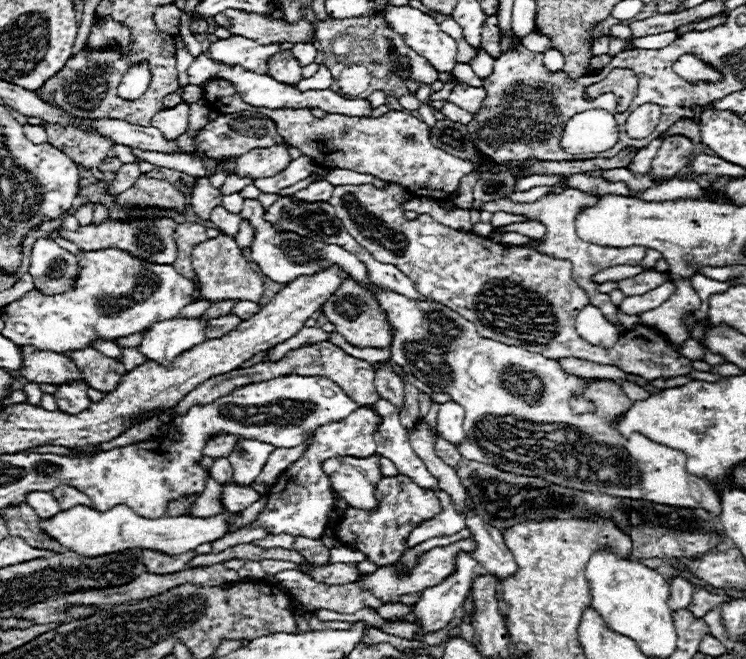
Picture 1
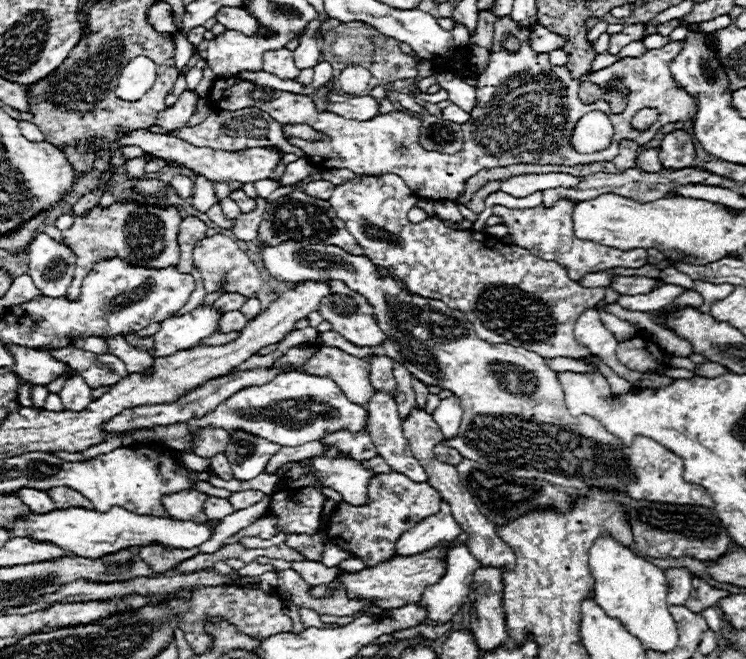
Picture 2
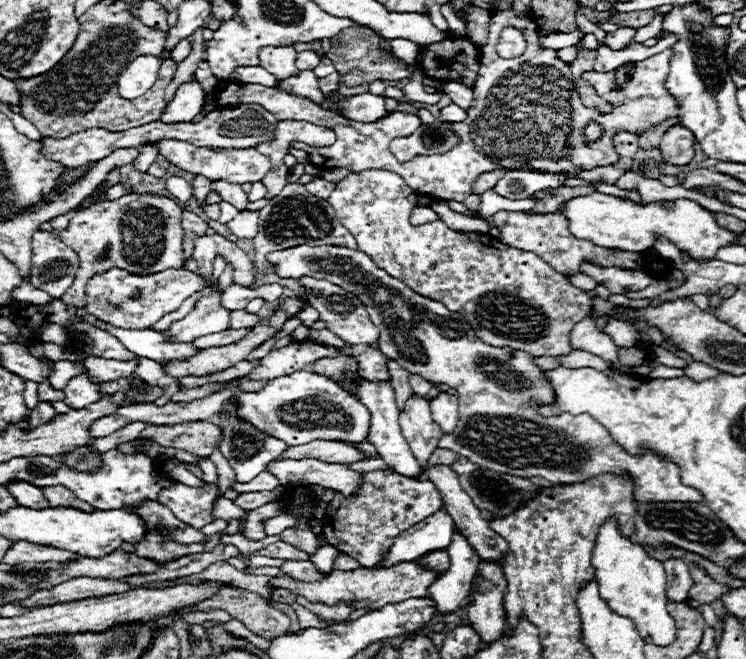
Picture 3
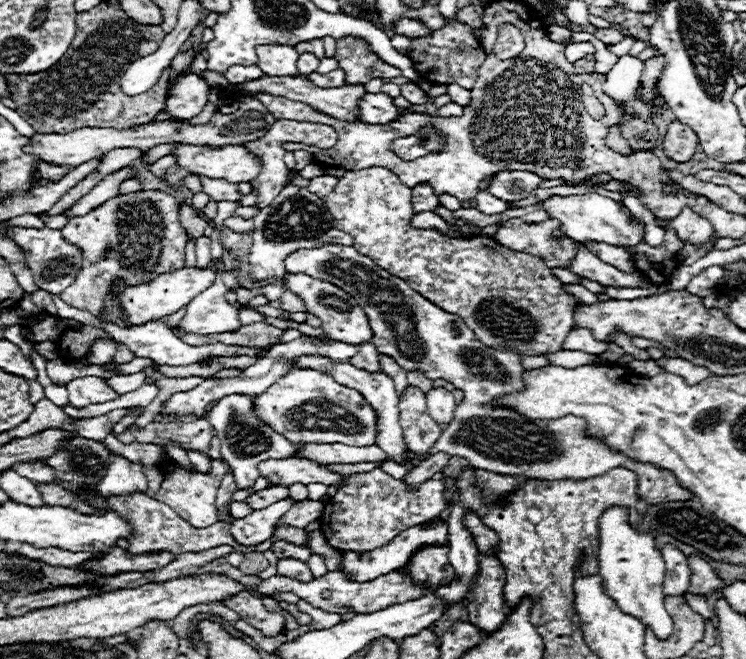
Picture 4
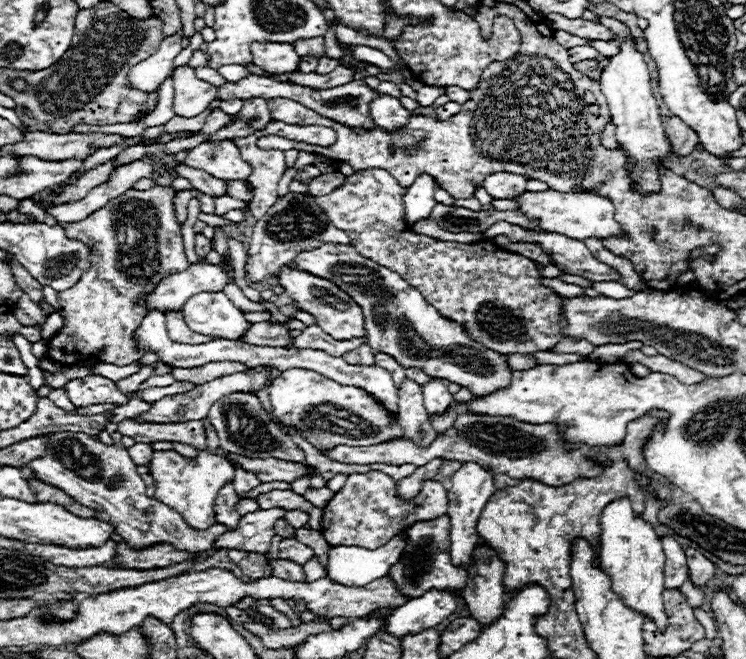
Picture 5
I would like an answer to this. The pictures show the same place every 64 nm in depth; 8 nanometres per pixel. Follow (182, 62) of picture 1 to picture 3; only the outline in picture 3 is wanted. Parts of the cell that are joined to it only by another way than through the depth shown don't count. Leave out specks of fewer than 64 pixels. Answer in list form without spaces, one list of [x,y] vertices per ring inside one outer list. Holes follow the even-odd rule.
[[[182,39],[173,49],[172,58],[177,63],[183,61],[191,51],[191,43],[188,39]]]

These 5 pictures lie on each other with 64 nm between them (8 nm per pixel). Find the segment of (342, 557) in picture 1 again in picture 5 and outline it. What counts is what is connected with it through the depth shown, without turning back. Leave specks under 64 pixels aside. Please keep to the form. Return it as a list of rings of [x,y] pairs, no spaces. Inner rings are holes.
[[[312,558],[310,562],[304,564],[304,572],[306,572],[306,580],[318,580],[326,574],[324,566],[318,562],[318,558]]]

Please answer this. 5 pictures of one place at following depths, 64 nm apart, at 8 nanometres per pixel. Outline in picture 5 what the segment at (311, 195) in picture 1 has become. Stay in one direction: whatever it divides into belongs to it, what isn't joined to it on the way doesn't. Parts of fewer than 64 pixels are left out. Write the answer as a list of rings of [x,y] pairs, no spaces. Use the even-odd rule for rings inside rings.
[[[330,172],[330,174],[322,174],[318,178],[314,178],[308,184],[308,192],[312,196],[322,196],[322,194],[330,194],[332,190],[336,190],[340,184],[344,182],[344,176],[340,172]]]

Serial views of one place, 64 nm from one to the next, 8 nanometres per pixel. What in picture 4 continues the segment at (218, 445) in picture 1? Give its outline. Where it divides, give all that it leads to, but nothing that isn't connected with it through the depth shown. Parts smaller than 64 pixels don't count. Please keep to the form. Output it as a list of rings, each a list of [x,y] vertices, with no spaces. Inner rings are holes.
[[[196,418],[186,422],[152,422],[146,428],[134,430],[136,442],[152,442],[160,446],[178,446],[182,450],[196,450],[208,454],[214,428],[208,420]]]

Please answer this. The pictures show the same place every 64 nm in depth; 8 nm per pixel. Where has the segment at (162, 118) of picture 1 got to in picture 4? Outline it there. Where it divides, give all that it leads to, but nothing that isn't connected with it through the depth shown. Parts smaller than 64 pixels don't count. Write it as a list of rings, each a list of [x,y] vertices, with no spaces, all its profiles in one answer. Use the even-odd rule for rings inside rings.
[[[190,72],[178,78],[164,110],[172,116],[172,120],[190,120],[202,112],[208,102],[208,94],[210,86]]]

